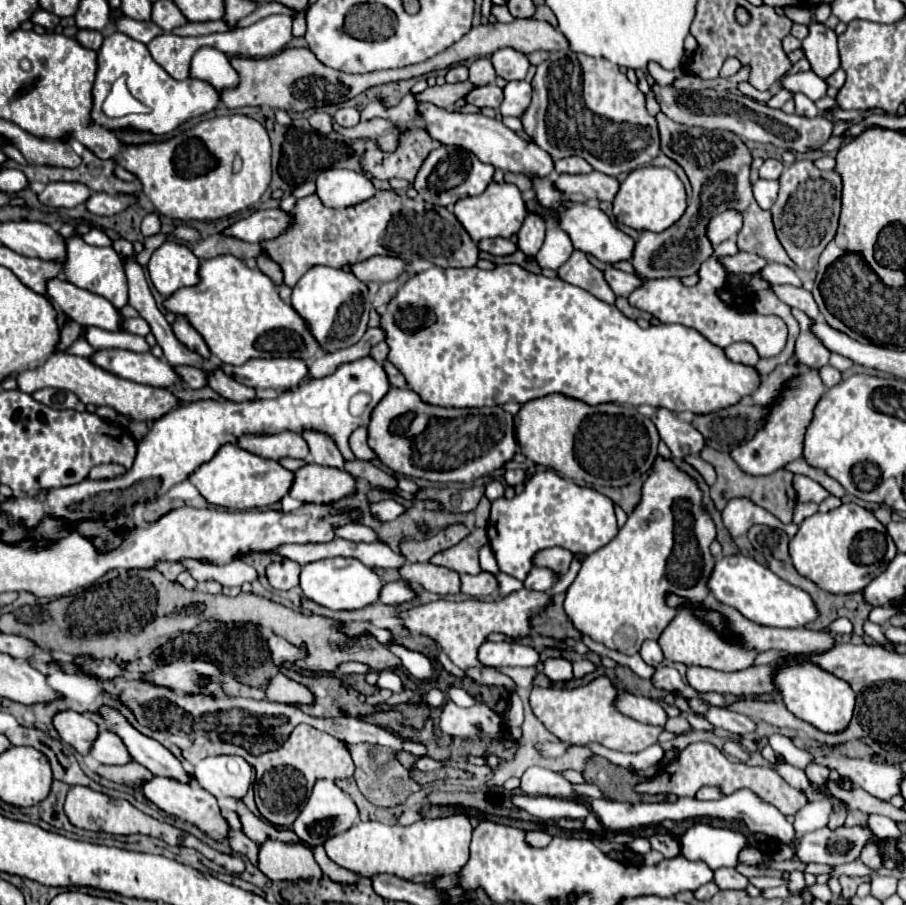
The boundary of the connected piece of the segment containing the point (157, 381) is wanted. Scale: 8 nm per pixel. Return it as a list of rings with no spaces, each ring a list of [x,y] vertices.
[[[100,350],[92,356],[92,362],[120,378],[148,384],[154,388],[174,388],[180,384],[172,364],[156,358],[154,354],[138,354],[130,350]]]

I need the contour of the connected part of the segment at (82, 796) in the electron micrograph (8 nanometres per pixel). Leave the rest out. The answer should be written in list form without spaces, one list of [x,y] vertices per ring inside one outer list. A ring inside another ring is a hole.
[[[72,786],[68,796],[66,796],[66,804],[64,804],[64,812],[68,816],[68,820],[78,826],[78,828],[84,828],[84,830],[94,830],[94,832],[108,832],[108,834],[146,834],[146,836],[154,836],[154,838],[160,838],[164,840],[166,844],[170,846],[188,846],[188,848],[196,848],[200,850],[208,860],[216,862],[218,866],[226,868],[228,872],[234,872],[234,874],[240,874],[244,870],[244,862],[236,856],[230,856],[230,854],[222,854],[210,846],[206,846],[204,842],[200,842],[196,836],[188,834],[188,832],[182,832],[166,822],[158,822],[156,818],[148,816],[134,808],[130,802],[126,800],[114,800],[106,794],[100,794],[92,788],[86,788],[86,786]]]

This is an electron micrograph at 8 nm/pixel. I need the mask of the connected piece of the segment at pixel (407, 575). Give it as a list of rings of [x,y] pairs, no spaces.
[[[432,562],[424,564],[404,564],[400,568],[402,580],[410,584],[418,584],[428,592],[436,592],[440,596],[458,594],[460,592],[460,574],[448,570],[444,566],[436,566]]]

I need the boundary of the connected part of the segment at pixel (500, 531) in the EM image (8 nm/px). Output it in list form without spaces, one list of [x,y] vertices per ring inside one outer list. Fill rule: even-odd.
[[[554,470],[536,472],[526,480],[524,492],[516,494],[512,500],[494,500],[486,530],[500,572],[518,580],[530,574],[534,568],[532,558],[540,550],[560,546],[574,556],[588,556],[618,534],[614,502],[592,488],[582,488],[558,476]]]

